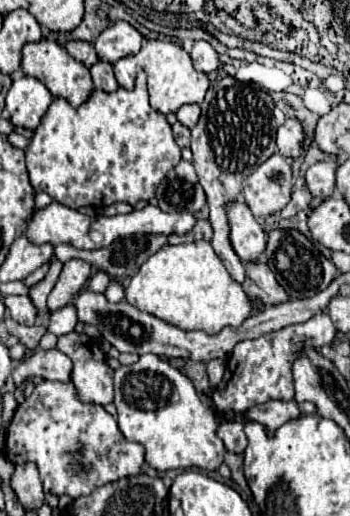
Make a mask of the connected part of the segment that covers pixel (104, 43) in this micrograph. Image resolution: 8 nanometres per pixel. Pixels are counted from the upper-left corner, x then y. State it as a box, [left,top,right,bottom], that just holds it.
[94,22,142,62]

